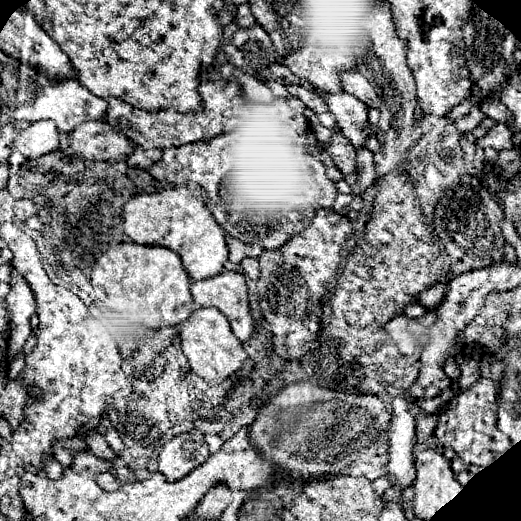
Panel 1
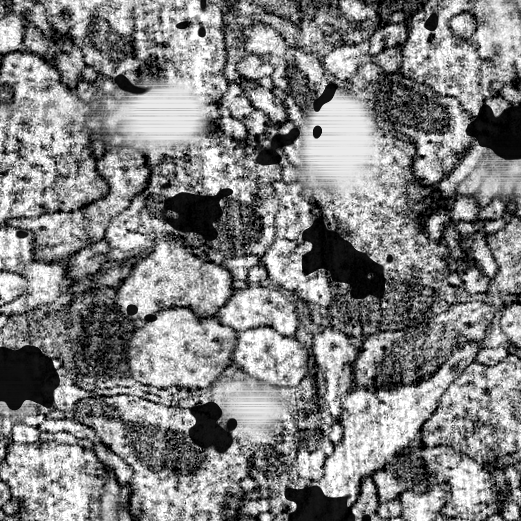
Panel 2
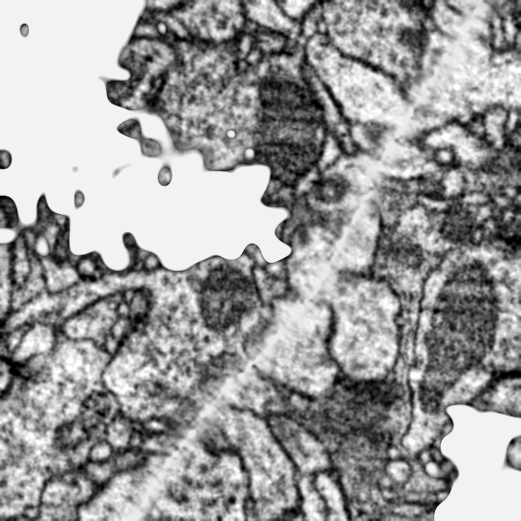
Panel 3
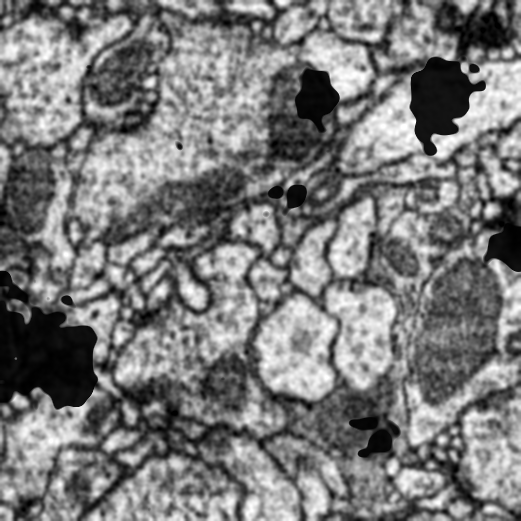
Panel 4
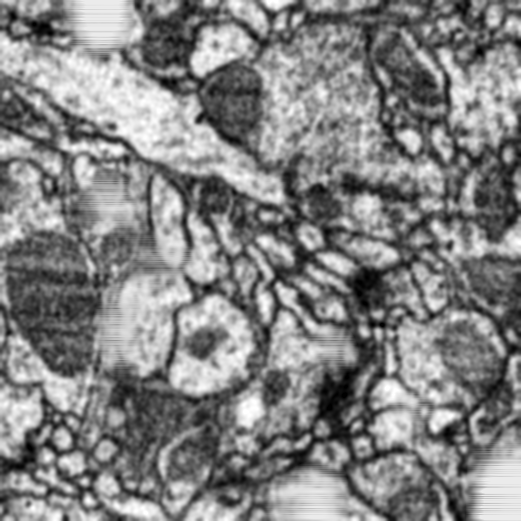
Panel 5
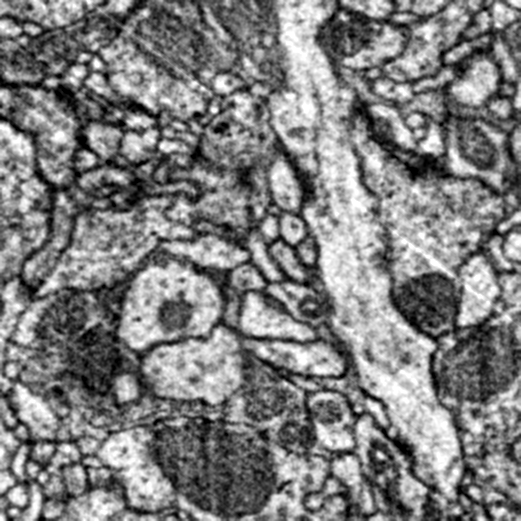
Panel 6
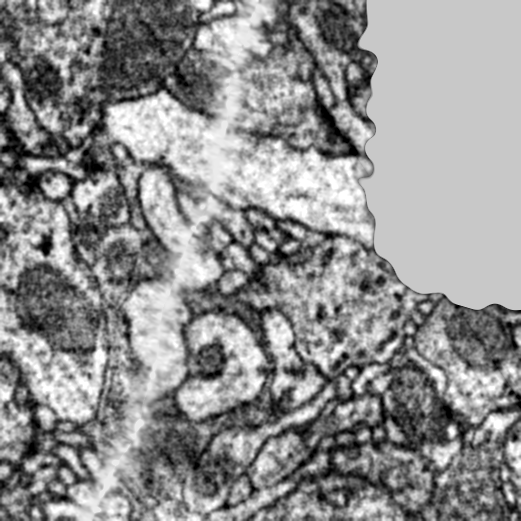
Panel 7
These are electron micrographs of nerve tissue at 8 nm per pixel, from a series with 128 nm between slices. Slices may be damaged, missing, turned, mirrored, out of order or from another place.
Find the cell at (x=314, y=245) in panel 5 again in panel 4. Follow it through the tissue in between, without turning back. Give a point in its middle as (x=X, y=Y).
(x=181, y=238)

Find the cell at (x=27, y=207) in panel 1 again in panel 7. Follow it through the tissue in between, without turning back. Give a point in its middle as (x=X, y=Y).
(x=82, y=493)

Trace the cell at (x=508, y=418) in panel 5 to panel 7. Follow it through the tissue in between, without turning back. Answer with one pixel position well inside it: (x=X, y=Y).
(x=468, y=517)

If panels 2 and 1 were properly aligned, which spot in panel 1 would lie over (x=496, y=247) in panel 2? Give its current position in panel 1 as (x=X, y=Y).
(x=458, y=390)

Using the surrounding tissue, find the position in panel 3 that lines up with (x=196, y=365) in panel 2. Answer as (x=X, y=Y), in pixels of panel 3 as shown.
(x=374, y=308)

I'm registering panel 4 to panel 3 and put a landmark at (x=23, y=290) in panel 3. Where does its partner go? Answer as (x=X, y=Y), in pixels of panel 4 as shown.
(x=26, y=285)

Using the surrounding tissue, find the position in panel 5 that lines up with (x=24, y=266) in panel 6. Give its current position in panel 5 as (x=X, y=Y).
(x=243, y=497)

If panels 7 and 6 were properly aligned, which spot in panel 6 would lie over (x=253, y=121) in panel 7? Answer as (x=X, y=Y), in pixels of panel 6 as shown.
(x=408, y=252)

